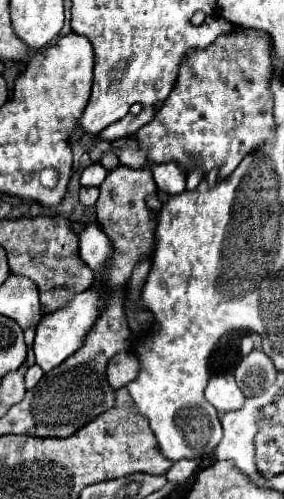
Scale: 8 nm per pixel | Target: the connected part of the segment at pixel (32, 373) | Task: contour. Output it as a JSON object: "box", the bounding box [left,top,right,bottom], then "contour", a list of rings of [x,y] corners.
{"box":[25,364,43,390],"contour":[[[33,364],[33,366],[27,370],[27,374],[25,374],[25,386],[27,386],[27,390],[31,390],[31,388],[41,380],[41,376],[43,376],[41,366],[39,366],[39,364]]]}

